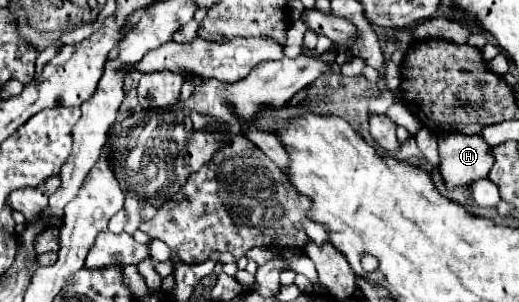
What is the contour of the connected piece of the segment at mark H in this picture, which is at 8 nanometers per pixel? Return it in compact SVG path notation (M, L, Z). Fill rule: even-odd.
M440 136L440 174L448 188L470 186L474 180L488 176L494 156L482 136Z

